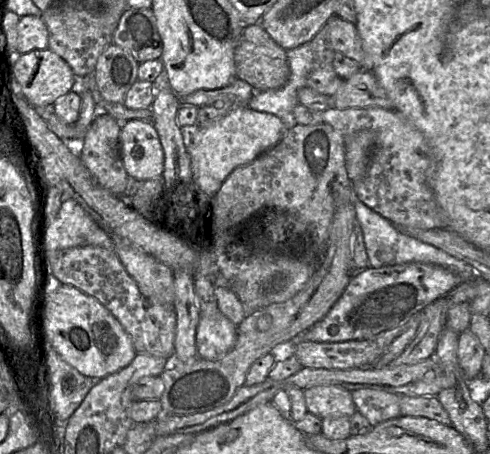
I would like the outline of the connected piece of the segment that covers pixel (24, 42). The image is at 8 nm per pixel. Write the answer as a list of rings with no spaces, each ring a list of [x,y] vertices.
[[[20,17],[17,25],[17,54],[48,48],[48,31],[41,17]]]

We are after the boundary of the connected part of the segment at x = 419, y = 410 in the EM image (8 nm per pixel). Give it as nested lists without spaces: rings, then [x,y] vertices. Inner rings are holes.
[[[400,396],[400,410],[404,416],[425,417],[443,425],[452,422],[437,396]]]

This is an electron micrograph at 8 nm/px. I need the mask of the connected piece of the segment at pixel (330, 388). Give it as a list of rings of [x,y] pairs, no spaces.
[[[335,385],[313,386],[304,390],[308,412],[326,417],[351,417],[356,411],[352,392]]]

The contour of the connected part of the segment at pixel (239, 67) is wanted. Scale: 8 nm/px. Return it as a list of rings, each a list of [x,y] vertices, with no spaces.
[[[260,24],[244,27],[234,51],[234,66],[236,76],[251,85],[256,91],[281,88],[290,77],[287,50],[278,45]]]

